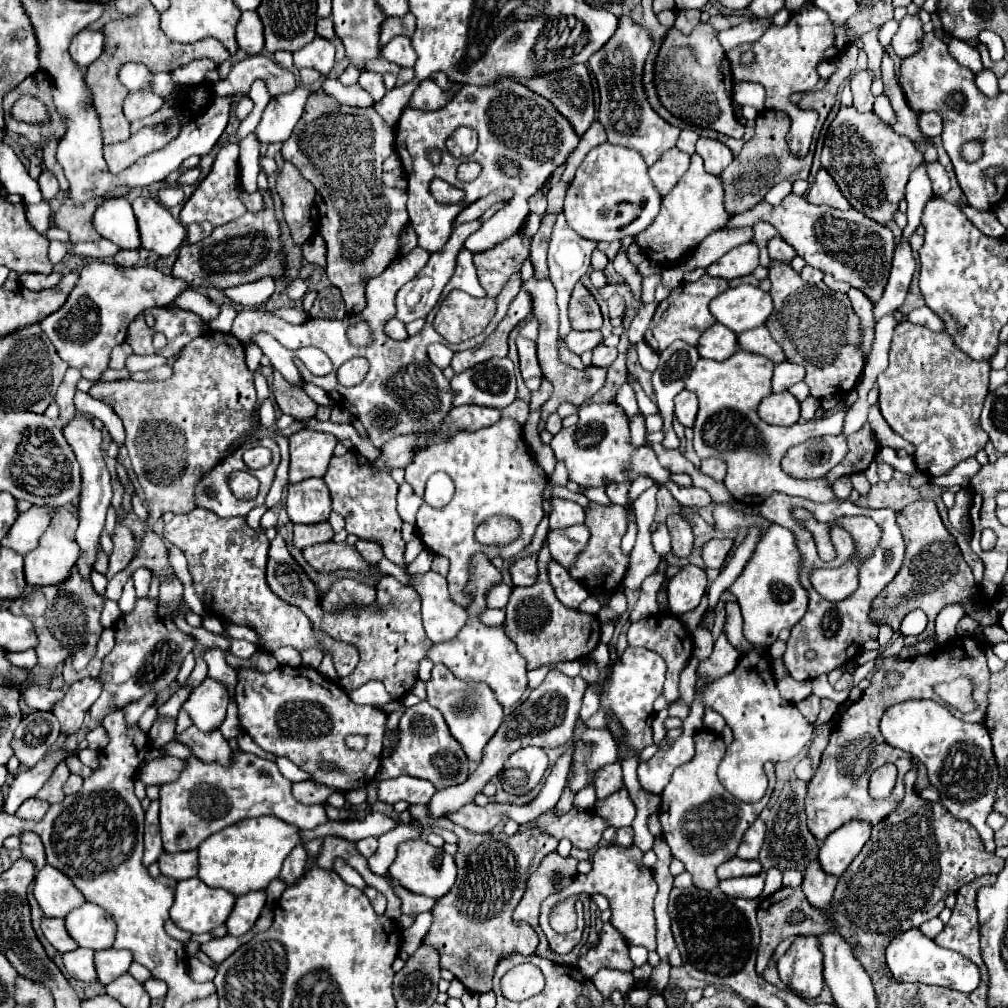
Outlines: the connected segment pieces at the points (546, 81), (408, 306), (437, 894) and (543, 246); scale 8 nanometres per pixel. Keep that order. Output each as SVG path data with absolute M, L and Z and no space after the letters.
M577 64L559 72L551 72L547 76L537 76L531 80L523 82L527 88L535 90L537 94L545 96L549 102L555 104L557 110L561 110L561 114L573 124L575 132L581 136L585 134L585 130L591 126L591 122L595 120L595 104L593 104L593 86L591 86L591 78L589 78L589 70L585 64Z
M479 220L465 222L465 224L457 226L457 228L451 232L447 244L445 244L439 252L433 252L433 254L429 256L429 262L423 266L423 270L421 270L411 282L407 282L407 284L397 292L397 298L395 298L395 310L397 310L397 312L395 312L395 318L399 318L401 322L411 322L411 320L417 320L417 318L425 318L425 316L435 308L435 304L437 304L437 300L439 300L439 296L441 296L443 286L447 284L447 280L449 280L449 278L453 276L453 272L455 272L455 260L457 260L459 250L463 248L463 242L465 242L467 236L473 234L479 226L481 226Z
M413 840L413 842L403 842L397 850L395 862L389 866L389 874L407 890L431 898L441 898L449 892L449 888L455 882L457 866L453 856L449 856L443 848L433 848L425 840Z
M547 214L547 216L543 216L541 228L533 236L533 242L531 242L531 264L535 270L535 278L549 278L547 246L549 246L551 230L553 230L553 214Z

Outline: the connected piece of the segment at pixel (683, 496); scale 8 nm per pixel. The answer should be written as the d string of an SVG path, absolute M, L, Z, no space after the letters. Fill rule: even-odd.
M619 404L581 406L579 408L579 422L575 426L555 434L553 440L551 440L551 448L553 448L553 452L559 460L565 460L567 470L569 470L569 478L573 482L581 484L581 486L587 486L587 488L603 486L605 478L611 480L611 482L623 482L627 478L625 470L629 470L631 480L639 474L647 474L647 476L655 478L655 482L669 488L671 494L683 506L701 508L701 506L709 506L713 502L709 492L703 490L703 488L681 488L681 486L669 482L669 470L665 470L659 464L657 454L653 452L651 446L643 446L643 448L633 448L631 446L629 420L625 418L625 412ZM585 408L589 408L589 412L583 412Z

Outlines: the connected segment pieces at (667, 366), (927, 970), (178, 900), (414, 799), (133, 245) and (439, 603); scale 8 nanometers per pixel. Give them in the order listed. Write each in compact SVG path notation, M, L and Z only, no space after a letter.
M681 340L673 342L667 350L659 354L659 366L653 372L653 386L657 396L657 406L663 416L663 430L667 432L663 446L679 448L679 438L673 430L673 400L685 388L685 378L689 378L693 366L699 360L699 352L695 346L689 346Z
M919 928L907 930L903 934L899 934L889 946L887 946L887 966L891 970L891 974L899 980L899 982L923 982L923 984L937 984L937 986L945 986L945 988L953 988L957 992L973 992L979 982L981 982L981 972L979 968L965 958L959 952L953 950L945 950L941 946L937 946L931 938L923 936Z
M197 876L181 880L171 906L171 920L193 934L221 926L235 906L235 896L221 888L209 888Z
M399 776L389 780L377 780L378 800L385 804L395 804L405 800L407 804L425 804L435 794L435 786L429 780Z
M125 198L103 200L93 216L95 230L117 244L121 250L137 250L141 246L137 234L137 218L133 214L131 202Z
M432 570L423 575L409 574L409 577L415 582L415 590L423 600L423 626L429 640L437 644L455 638L467 622L467 612L451 602L447 580Z

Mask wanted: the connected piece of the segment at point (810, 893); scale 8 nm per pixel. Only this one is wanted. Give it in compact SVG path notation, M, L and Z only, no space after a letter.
M819 860L809 862L809 868L805 868L803 884L801 886L803 886L803 892L805 892L807 900L813 906L817 906L821 910L827 910L829 904L831 904L831 898L833 898L835 884L837 884L837 876L825 874L821 870Z

